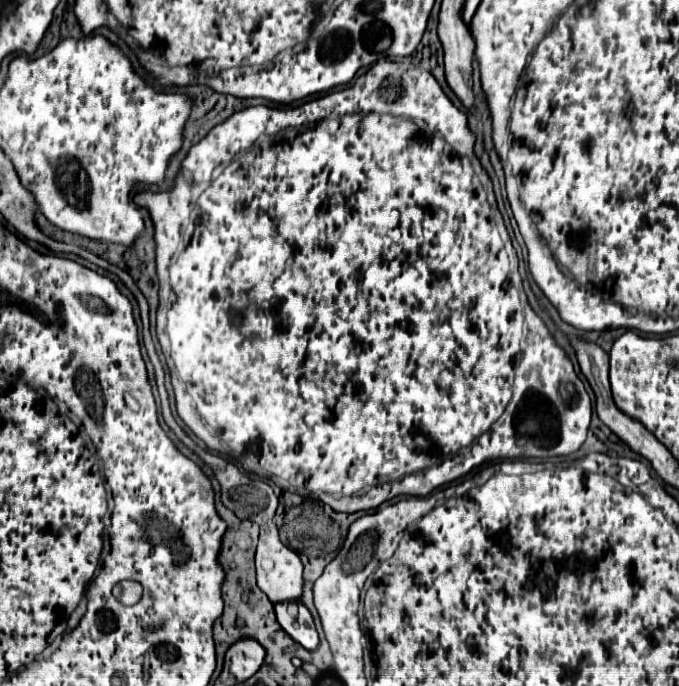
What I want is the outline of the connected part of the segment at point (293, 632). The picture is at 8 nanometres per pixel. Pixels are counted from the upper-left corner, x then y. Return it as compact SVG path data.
M278 602L274 604L274 612L282 630L298 644L302 644L306 650L314 650L318 646L318 632L312 614L302 602L296 602L296 610L290 610L288 602Z

